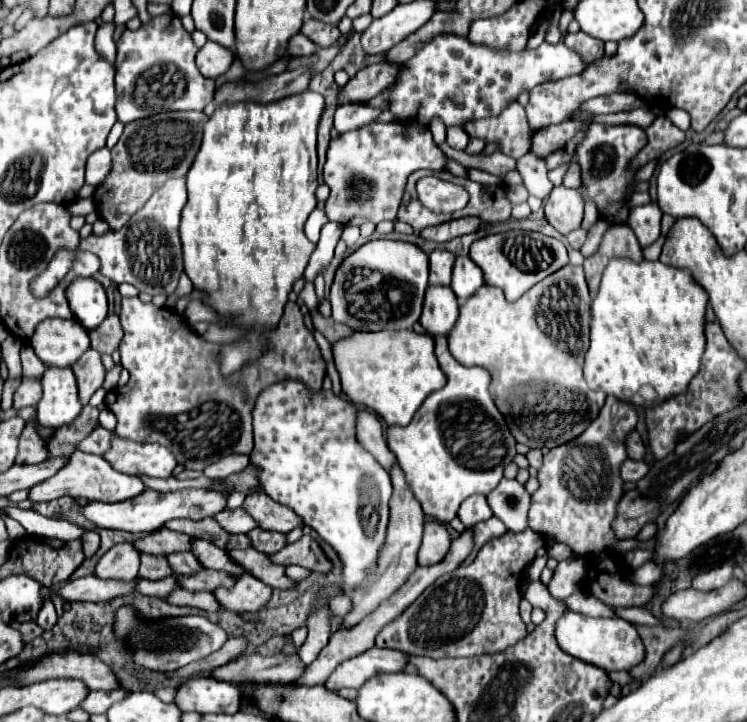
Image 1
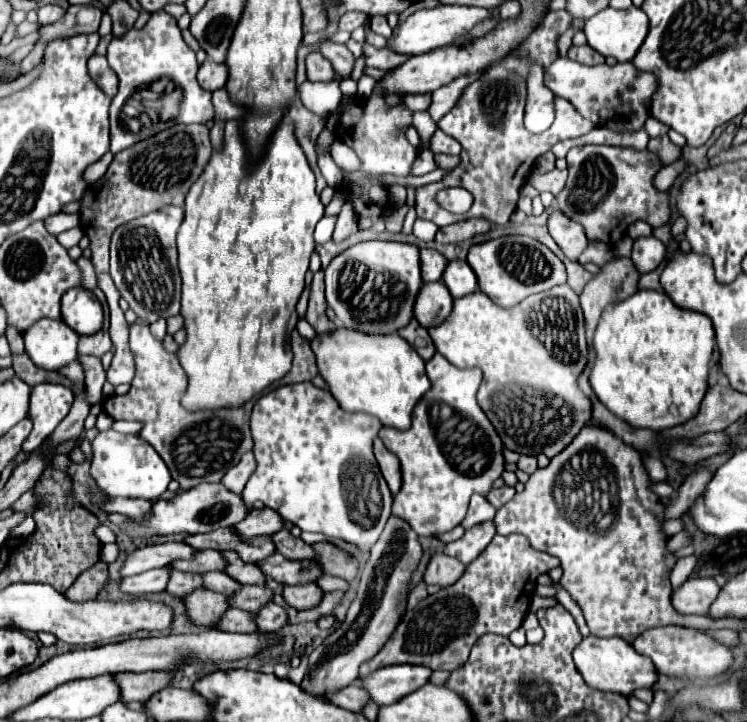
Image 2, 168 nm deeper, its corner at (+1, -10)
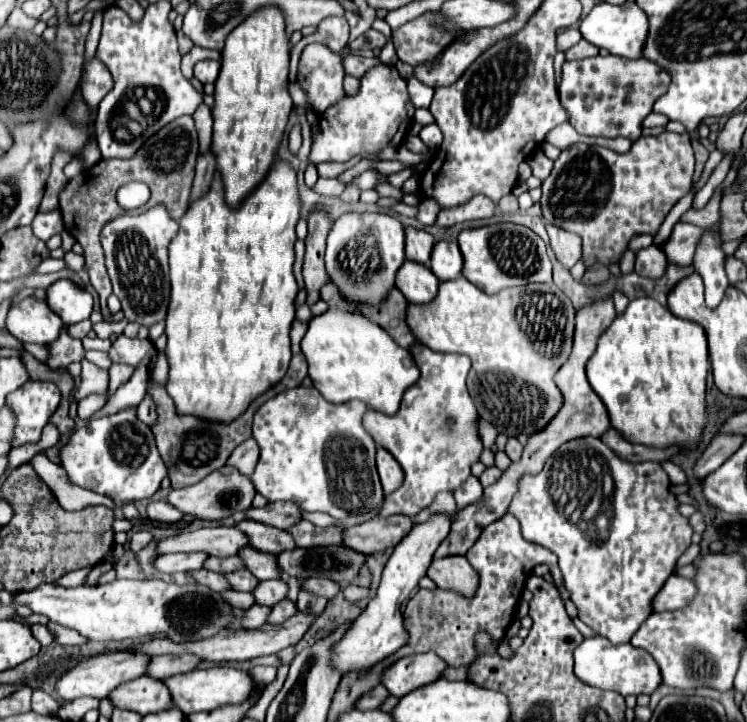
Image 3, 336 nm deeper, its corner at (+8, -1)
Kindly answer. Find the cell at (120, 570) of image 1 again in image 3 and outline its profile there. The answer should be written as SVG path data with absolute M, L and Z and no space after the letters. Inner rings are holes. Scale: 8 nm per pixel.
M202 527L198 531L182 531L156 539L156 553L204 551L214 557L228 557L236 555L244 545L248 545L248 539L236 527Z

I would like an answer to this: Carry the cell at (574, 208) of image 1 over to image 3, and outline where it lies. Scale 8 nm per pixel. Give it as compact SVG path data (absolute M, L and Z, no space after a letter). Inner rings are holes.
M552 223L546 225L546 231L550 235L550 245L560 259L564 267L572 267L582 257L582 239L576 233L564 231L560 227L554 227Z

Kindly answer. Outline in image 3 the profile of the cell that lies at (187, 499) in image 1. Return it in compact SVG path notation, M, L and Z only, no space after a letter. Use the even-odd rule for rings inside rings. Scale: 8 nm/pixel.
M222 467L212 471L208 477L204 477L202 481L188 485L184 489L172 489L168 493L168 503L178 509L182 515L190 515L202 521L220 521L226 517L232 517L238 511L246 511L252 505L256 491L250 483L248 477L240 475L236 469L232 467Z

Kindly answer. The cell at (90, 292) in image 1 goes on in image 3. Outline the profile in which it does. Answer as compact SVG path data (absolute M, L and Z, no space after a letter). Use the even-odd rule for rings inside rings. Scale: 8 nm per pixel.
M60 279L46 289L48 307L60 315L66 325L84 321L92 313L92 295L70 279Z

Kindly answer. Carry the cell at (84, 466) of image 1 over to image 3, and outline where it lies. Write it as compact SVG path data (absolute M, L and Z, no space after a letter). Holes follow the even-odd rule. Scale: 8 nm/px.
M150 501L148 509L148 519L158 519L158 521L180 521L182 515L180 511L172 511L172 507L168 507L166 501Z

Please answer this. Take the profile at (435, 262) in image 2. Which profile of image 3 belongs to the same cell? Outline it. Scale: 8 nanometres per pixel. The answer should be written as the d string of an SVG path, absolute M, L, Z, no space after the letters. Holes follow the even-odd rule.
M406 227L406 259L422 265L430 265L430 255L434 249L434 237L426 231Z

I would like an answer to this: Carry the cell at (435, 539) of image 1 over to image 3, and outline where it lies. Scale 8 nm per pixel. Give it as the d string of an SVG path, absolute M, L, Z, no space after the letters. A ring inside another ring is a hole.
M452 555L434 559L428 567L428 577L440 587L440 589L456 589L462 595L474 595L478 575L466 561L466 557Z

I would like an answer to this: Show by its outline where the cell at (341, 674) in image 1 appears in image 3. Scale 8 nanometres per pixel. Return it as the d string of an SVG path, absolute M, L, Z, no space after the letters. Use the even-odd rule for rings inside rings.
M436 653L408 655L384 669L380 683L390 691L390 695L404 697L406 693L414 691L414 687L436 681L446 667L448 665Z

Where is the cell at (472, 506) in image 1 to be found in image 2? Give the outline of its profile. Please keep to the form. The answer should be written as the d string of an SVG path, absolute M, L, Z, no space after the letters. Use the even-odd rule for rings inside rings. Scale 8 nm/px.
M475 494L471 496L471 504L469 504L469 512L465 516L465 520L461 522L465 528L471 528L475 524L481 524L481 522L487 522L487 520L493 520L495 518L495 508L491 508L491 504L487 502L485 496L481 494Z

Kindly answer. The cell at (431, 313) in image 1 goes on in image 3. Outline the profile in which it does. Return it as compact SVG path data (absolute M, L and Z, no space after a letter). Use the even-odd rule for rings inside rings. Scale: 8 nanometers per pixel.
M406 261L396 275L396 287L408 299L408 303L426 305L438 293L438 277L430 271L430 267L420 267L420 263Z

